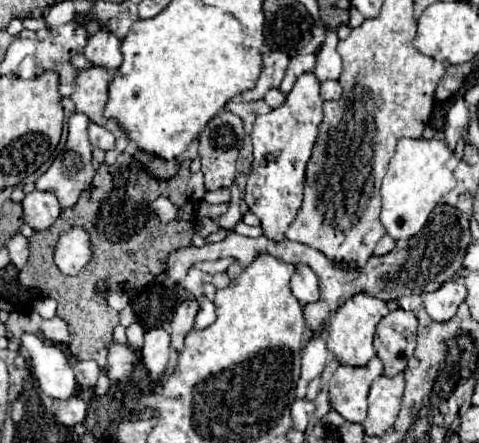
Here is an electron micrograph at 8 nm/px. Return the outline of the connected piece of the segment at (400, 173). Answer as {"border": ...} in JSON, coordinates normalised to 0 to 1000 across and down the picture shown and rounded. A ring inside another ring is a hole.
{"border":[[[839,312],[827,330],[827,348],[814,361],[810,388],[793,424],[793,442],[797,442],[793,501],[806,515],[810,533],[835,542],[877,524],[906,465],[948,420],[952,420],[952,402],[944,393],[944,343],[931,321],[910,312],[902,316]]]}

